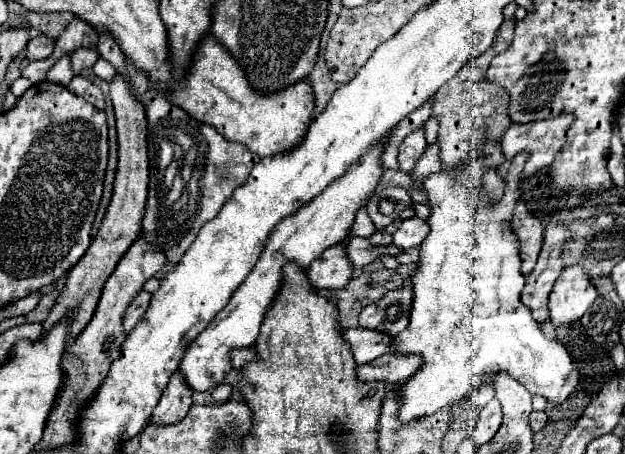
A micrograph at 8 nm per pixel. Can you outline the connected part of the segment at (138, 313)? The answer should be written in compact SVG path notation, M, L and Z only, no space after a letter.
M141 291L141 293L135 297L135 301L127 307L125 319L123 319L123 327L125 327L127 333L129 333L133 327L137 327L139 321L143 321L143 315L145 315L145 311L149 309L149 303L151 303L151 293Z

